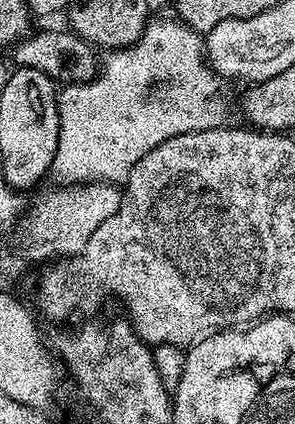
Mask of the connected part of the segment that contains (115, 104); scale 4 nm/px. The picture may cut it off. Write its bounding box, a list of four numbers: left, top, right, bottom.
[51,18,228,185]

